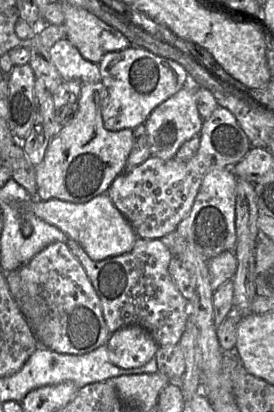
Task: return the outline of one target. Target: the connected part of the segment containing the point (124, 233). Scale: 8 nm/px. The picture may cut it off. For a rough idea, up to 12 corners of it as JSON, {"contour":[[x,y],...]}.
{"contour":[[105,193],[85,203],[20,203],[78,242],[93,261],[138,238]]}

